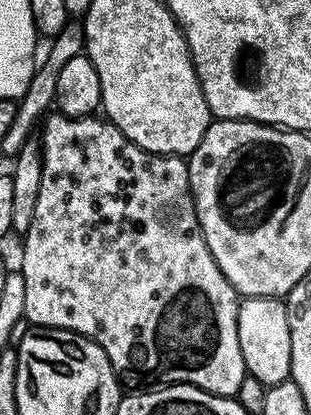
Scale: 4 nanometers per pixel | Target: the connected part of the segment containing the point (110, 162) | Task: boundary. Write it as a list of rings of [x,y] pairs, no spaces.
[[[53,111],[44,118],[43,127],[45,130],[39,133],[41,142],[41,155],[43,159],[43,179],[39,179],[39,200],[35,203],[35,216],[31,218],[31,227],[23,235],[25,246],[21,249],[21,281],[20,284],[25,290],[25,316],[24,320],[30,326],[40,327],[43,329],[69,329],[72,333],[78,333],[84,337],[89,337],[99,347],[103,347],[103,351],[107,355],[107,359],[111,363],[113,372],[122,378],[146,377],[147,380],[153,381],[149,383],[176,383],[179,385],[194,385],[208,393],[214,393],[216,397],[232,397],[236,398],[239,391],[239,383],[243,383],[243,379],[247,376],[245,364],[243,363],[243,351],[239,351],[239,335],[235,332],[235,322],[237,320],[237,307],[239,304],[239,294],[237,290],[231,287],[229,280],[223,275],[223,271],[219,271],[219,267],[215,263],[215,259],[211,255],[211,251],[207,247],[207,243],[201,234],[201,228],[197,222],[197,212],[195,211],[195,203],[191,195],[191,187],[189,186],[189,166],[186,158],[170,157],[163,153],[149,153],[145,149],[141,149],[135,143],[131,143],[123,135],[123,131],[119,131],[108,119],[102,119],[97,115],[88,117],[69,117],[66,113]]]

